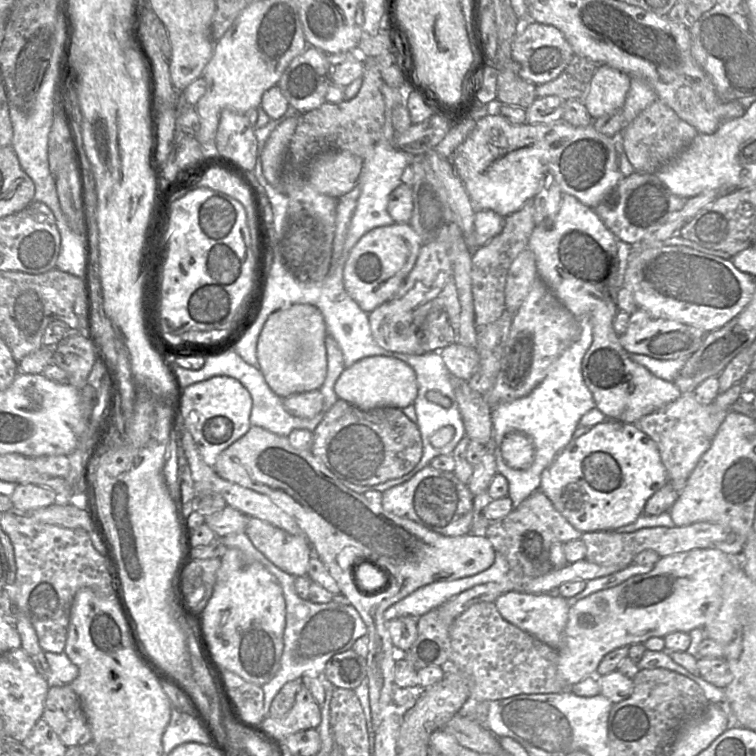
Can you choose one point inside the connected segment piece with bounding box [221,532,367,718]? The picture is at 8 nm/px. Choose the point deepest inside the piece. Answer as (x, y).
(314, 632)

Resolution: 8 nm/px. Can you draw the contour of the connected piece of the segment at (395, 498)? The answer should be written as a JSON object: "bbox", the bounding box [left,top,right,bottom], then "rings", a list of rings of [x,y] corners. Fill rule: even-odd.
{"bbox":[382,465,473,536],"rings":[[[430,465],[419,470],[408,481],[382,493],[384,510],[444,536],[461,536],[470,533],[473,521],[473,495],[468,485],[454,474],[437,470]]]}

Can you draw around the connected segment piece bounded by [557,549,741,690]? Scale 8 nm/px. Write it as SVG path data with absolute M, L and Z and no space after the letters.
M695 549L664 556L658 559L650 572L636 575L618 586L595 592L572 603L563 644L558 650L558 678L570 690L571 686L586 677L596 675L602 659L618 648L643 644L650 638L664 638L674 632L689 633L695 628L703 628L715 618L721 607L723 576L740 563L740 556L730 556L718 549Z

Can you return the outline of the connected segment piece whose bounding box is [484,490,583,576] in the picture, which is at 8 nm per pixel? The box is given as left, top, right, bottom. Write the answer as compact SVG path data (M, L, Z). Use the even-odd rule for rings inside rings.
M536 490L513 508L508 515L492 521L484 536L490 541L495 552L504 555L510 570L519 571L528 576L542 576L554 569L549 558L552 544L579 540L582 534L555 509L541 490Z

